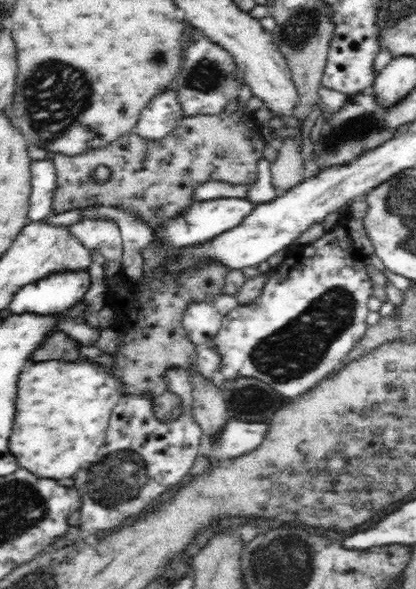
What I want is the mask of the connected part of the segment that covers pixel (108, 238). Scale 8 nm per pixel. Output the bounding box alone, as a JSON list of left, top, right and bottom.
[68,219,122,276]

